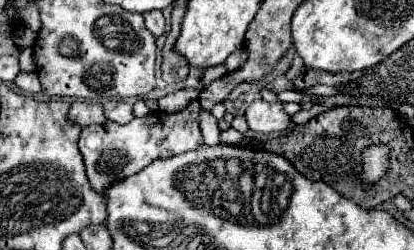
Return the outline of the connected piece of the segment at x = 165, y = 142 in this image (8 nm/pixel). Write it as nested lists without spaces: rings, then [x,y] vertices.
[[[191,100],[185,110],[175,114],[153,112],[147,118],[133,118],[129,124],[123,124],[123,126],[111,120],[99,126],[85,126],[81,130],[79,150],[83,154],[91,186],[99,194],[103,194],[105,184],[119,180],[119,176],[131,176],[157,158],[169,158],[169,156],[199,148],[203,144],[199,114],[201,114],[199,100]]]

